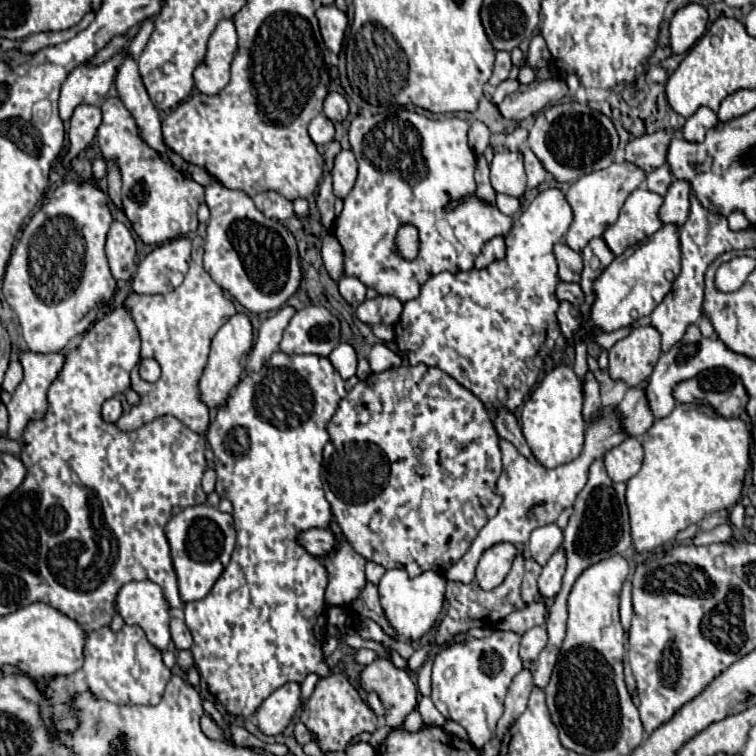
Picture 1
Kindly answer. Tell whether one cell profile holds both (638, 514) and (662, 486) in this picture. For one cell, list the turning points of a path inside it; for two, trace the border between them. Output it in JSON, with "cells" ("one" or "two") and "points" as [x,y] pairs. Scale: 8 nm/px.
{"cells":"one","points":[[648,501]]}

